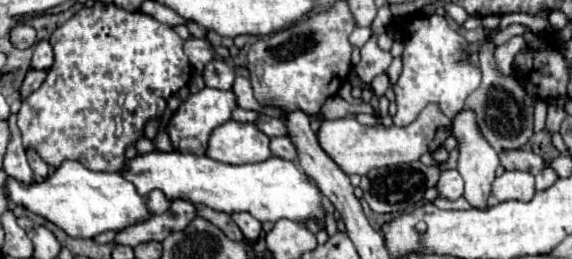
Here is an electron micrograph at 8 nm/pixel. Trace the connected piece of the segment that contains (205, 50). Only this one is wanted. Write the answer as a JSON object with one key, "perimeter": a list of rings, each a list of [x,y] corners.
{"perimeter":[[[192,35],[184,41],[184,53],[188,55],[196,73],[202,73],[204,65],[212,59],[212,51],[210,51],[208,41],[206,39],[196,39]]]}

